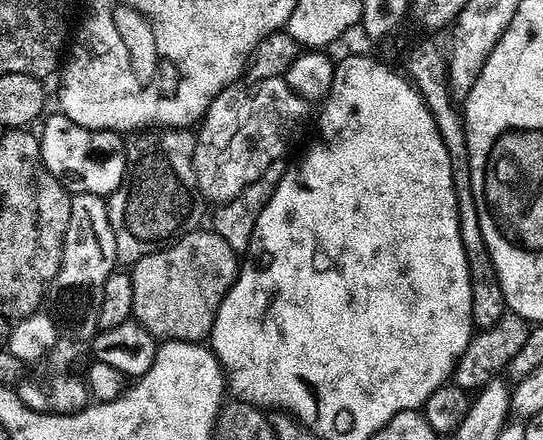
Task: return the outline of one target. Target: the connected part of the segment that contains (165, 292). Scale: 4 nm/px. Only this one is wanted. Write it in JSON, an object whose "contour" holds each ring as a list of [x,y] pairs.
{"contour":[[[198,230],[180,236],[151,254],[139,258],[131,266],[131,290],[133,291],[132,319],[142,324],[158,341],[192,340],[201,342],[213,331],[213,319],[217,317],[223,298],[229,287],[237,281],[239,256],[212,230]]]}

